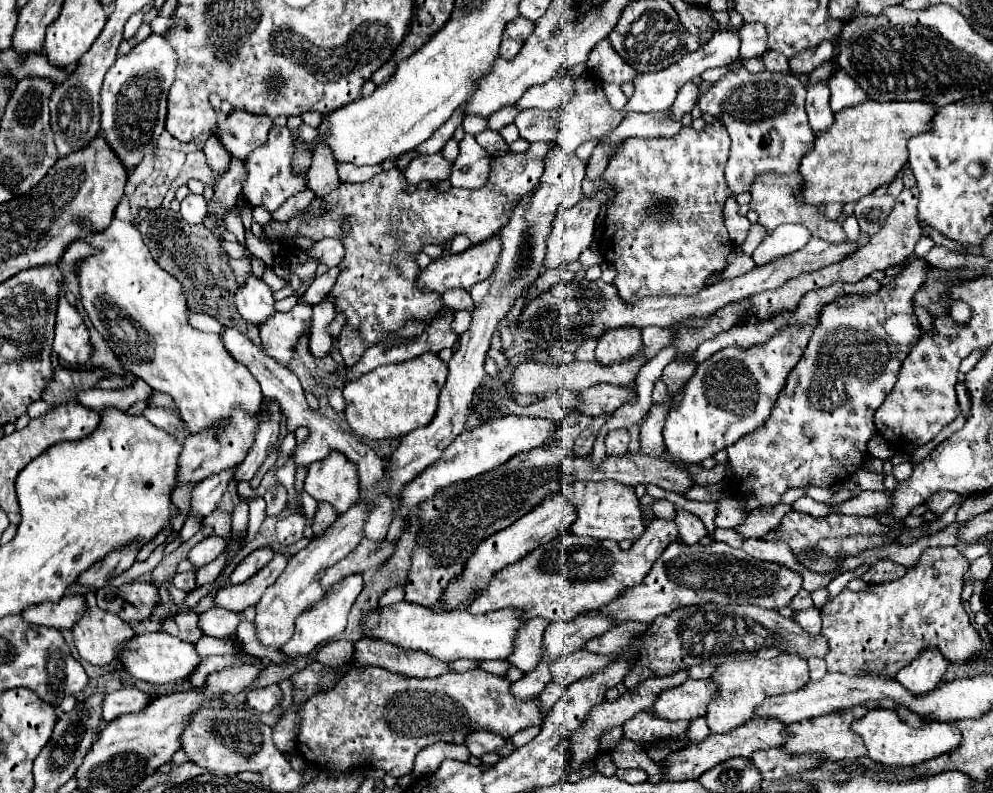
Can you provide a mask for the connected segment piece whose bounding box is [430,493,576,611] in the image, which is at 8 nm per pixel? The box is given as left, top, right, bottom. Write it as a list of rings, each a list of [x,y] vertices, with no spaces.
[[[552,493],[546,497],[534,511],[526,513],[518,523],[512,523],[506,527],[506,531],[498,531],[498,535],[490,535],[490,539],[482,541],[478,545],[478,551],[466,561],[466,571],[462,571],[462,579],[454,579],[450,587],[446,587],[446,595],[442,595],[442,603],[436,603],[430,607],[430,611],[464,611],[470,607],[470,603],[490,585],[490,579],[506,565],[518,563],[526,553],[530,553],[534,547],[540,547],[542,543],[548,543],[550,539],[556,539],[564,531],[572,527],[576,519],[576,509],[562,497],[562,493]]]

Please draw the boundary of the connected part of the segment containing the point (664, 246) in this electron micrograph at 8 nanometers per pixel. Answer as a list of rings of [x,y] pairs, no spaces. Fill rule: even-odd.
[[[720,121],[700,133],[692,127],[682,127],[670,139],[630,137],[622,141],[602,176],[612,195],[604,219],[606,243],[600,243],[600,253],[618,271],[614,285],[624,303],[630,305],[634,299],[648,295],[696,295],[712,273],[724,271],[726,257],[734,249],[722,213],[724,201],[732,195],[724,181],[728,147],[730,137]]]

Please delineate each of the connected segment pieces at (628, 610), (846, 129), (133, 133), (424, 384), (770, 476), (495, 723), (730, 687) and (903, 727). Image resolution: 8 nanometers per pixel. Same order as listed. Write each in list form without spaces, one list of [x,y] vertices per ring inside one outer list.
[[[712,541],[710,545],[674,545],[666,547],[666,551],[658,557],[652,571],[646,579],[626,589],[618,599],[610,605],[602,607],[612,615],[618,623],[622,621],[648,621],[658,615],[668,615],[670,611],[686,605],[702,605],[702,603],[718,603],[718,605],[758,605],[764,609],[780,609],[786,607],[792,597],[802,589],[802,575],[772,561],[760,561],[744,553],[742,549],[734,549],[726,543]]]
[[[872,99],[838,111],[834,125],[816,135],[814,149],[800,163],[806,187],[798,199],[812,205],[832,201],[850,203],[870,195],[884,183],[892,183],[908,163],[908,141],[922,131],[930,131],[930,119],[934,115],[936,107],[932,103],[878,103]]]
[[[152,33],[130,53],[120,55],[108,69],[102,87],[102,131],[110,147],[118,153],[120,161],[132,173],[142,157],[156,149],[156,141],[164,131],[168,91],[174,83],[174,71],[178,67],[178,55],[162,35]]]
[[[418,355],[418,359],[406,363],[378,367],[370,371],[370,375],[362,375],[362,379],[346,383],[342,391],[346,399],[346,419],[350,427],[366,439],[400,439],[432,421],[446,377],[448,367],[438,355]]]
[[[914,259],[902,273],[898,273],[892,287],[872,295],[840,297],[820,311],[820,323],[814,329],[802,359],[790,371],[784,389],[778,393],[770,419],[766,419],[764,427],[758,427],[758,431],[752,431],[738,439],[734,447],[726,449],[730,465],[734,467],[734,475],[728,481],[730,493],[734,489],[734,493],[744,493],[738,497],[752,495],[764,507],[770,507],[778,505],[780,497],[792,487],[832,487],[864,467],[868,459],[868,441],[876,433],[874,411],[892,391],[902,361],[922,335],[912,309],[912,299],[924,283],[928,267],[930,265],[924,259]]]
[[[380,667],[350,669],[334,689],[304,703],[298,749],[306,761],[322,771],[378,767],[386,775],[402,777],[412,773],[416,753],[436,741],[464,743],[474,731],[490,731],[510,739],[528,725],[542,725],[538,697],[514,697],[510,685],[508,677],[482,669],[446,673],[434,679],[412,679]]]
[[[782,653],[774,659],[750,659],[742,663],[724,663],[716,667],[710,679],[718,683],[718,695],[710,701],[708,713],[706,713],[706,723],[712,733],[726,733],[744,725],[754,717],[756,707],[762,705],[766,697],[798,691],[810,681],[806,659],[790,653]]]
[[[882,707],[872,709],[862,719],[854,721],[852,731],[862,735],[870,759],[874,759],[878,763],[884,763],[884,765],[902,765],[902,767],[918,765],[918,763],[930,761],[930,759],[934,759],[938,755],[950,753],[962,741],[962,733],[952,723],[930,721],[930,723],[926,723],[922,727],[912,727],[912,725],[904,723],[896,715],[894,709],[882,709]]]

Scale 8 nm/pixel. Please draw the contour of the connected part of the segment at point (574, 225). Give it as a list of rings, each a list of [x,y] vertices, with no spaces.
[[[604,185],[594,199],[582,199],[580,205],[558,213],[558,217],[554,221],[554,229],[552,229],[550,237],[548,237],[548,251],[546,251],[546,259],[544,259],[546,269],[562,269],[572,261],[578,261],[580,253],[590,247],[596,215],[598,215],[600,205],[608,203],[608,193],[610,193],[610,189],[608,189],[608,185]]]

